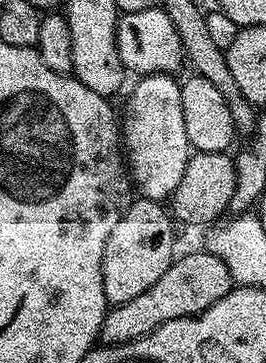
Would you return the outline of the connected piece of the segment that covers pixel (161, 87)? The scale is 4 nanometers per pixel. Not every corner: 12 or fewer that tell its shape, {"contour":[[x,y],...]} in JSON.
{"contour":[[141,77],[120,144],[135,189],[169,201],[192,149],[181,83]]}

